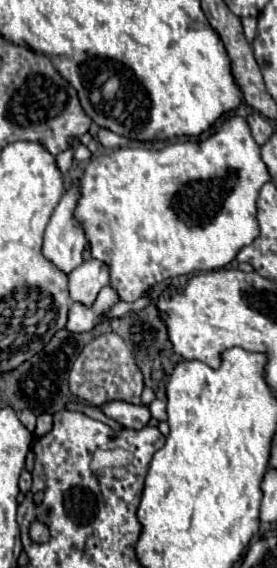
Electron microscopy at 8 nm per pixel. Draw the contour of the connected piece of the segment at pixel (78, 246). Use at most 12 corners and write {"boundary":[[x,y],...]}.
{"boundary":[[75,183],[55,207],[43,257],[65,275],[83,263]]}

